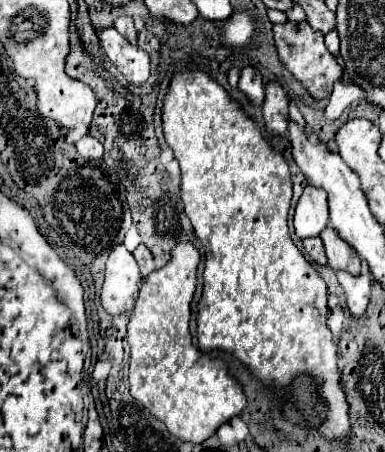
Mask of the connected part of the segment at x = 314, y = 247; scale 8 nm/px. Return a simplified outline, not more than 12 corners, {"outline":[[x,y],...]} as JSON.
{"outline":[[319,236],[305,238],[303,248],[317,264],[327,264]]}

